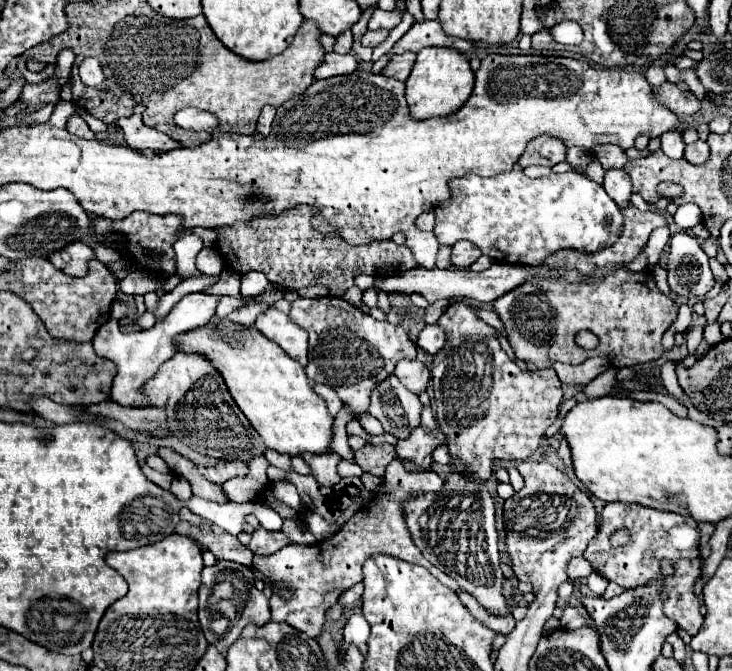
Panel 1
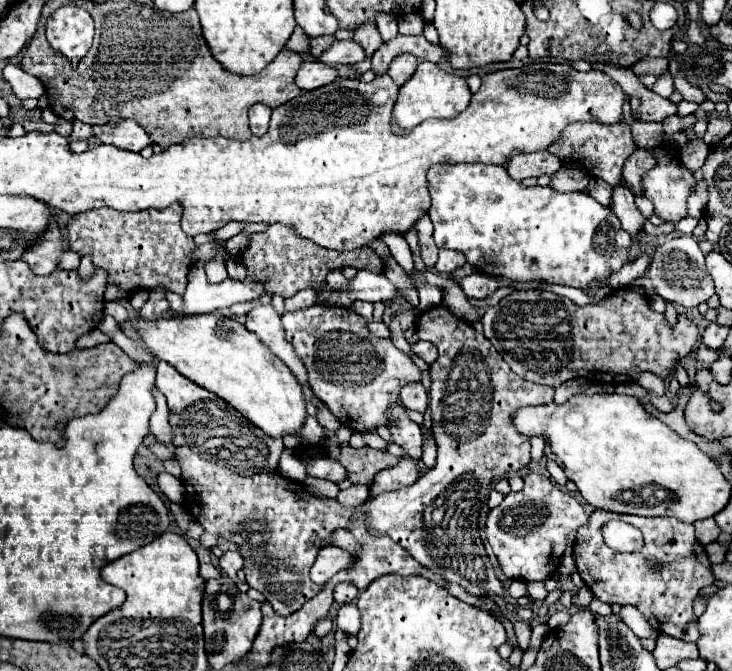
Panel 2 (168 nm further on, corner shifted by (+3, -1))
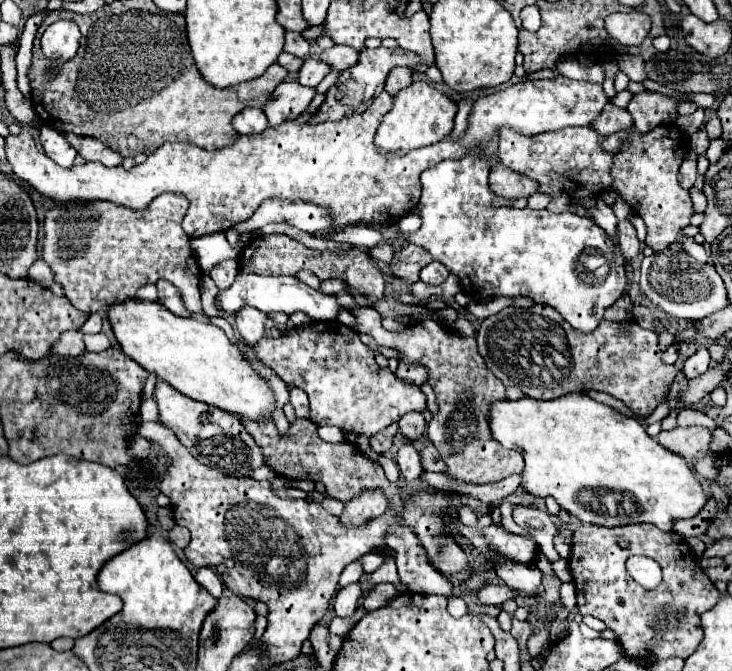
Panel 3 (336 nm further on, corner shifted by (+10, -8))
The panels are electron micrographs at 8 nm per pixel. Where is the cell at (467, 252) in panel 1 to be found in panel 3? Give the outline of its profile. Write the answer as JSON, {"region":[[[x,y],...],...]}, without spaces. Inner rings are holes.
{"region":[[[429,262],[429,266],[425,266],[421,270],[421,280],[427,282],[427,284],[441,284],[445,282],[449,276],[449,270],[445,264],[439,264],[439,262]]]}

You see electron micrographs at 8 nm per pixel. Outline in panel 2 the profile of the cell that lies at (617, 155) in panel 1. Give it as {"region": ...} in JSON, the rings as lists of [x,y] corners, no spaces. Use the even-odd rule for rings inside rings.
{"region":[[[623,121],[615,125],[604,125],[590,122],[570,123],[562,135],[548,147],[552,155],[556,155],[564,163],[581,165],[592,177],[606,181],[608,185],[618,185],[622,181],[622,165],[636,149],[630,127]]]}

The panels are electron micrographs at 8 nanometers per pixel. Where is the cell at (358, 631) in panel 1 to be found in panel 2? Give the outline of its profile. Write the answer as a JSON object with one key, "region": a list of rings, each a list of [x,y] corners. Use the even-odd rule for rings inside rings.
{"region":[[[344,603],[338,609],[338,617],[336,617],[336,625],[350,635],[356,635],[360,629],[360,611],[356,607],[356,603]]]}

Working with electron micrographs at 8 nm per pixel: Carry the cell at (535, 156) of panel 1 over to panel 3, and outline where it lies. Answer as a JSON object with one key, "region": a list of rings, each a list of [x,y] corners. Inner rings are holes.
{"region":[[[495,164],[489,174],[489,184],[493,192],[501,198],[523,198],[537,192],[537,182],[509,170],[505,164]]]}

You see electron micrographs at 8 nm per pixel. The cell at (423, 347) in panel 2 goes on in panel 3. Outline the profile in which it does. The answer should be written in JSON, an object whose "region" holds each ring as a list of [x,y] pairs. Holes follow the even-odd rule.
{"region":[[[399,362],[395,374],[397,374],[397,378],[407,380],[407,382],[413,382],[417,386],[421,386],[427,380],[425,368],[421,364],[417,364],[417,362]]]}

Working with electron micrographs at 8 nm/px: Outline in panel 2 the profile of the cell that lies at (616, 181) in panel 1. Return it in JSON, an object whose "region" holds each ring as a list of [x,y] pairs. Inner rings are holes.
{"region":[[[616,185],[616,187],[614,187],[614,193],[612,193],[612,199],[614,199],[612,211],[614,211],[616,217],[620,219],[622,229],[624,229],[628,235],[636,237],[636,235],[642,231],[646,219],[644,219],[644,215],[638,211],[638,207],[634,205],[634,195],[632,195],[626,187]]]}

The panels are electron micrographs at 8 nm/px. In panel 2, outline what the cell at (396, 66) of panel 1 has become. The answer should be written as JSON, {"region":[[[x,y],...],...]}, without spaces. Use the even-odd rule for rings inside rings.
{"region":[[[404,53],[404,55],[398,55],[398,57],[394,59],[394,63],[392,63],[390,69],[388,69],[388,75],[390,75],[392,81],[400,87],[400,85],[404,85],[404,83],[414,75],[416,67],[418,67],[418,59],[416,59],[414,55]]]}

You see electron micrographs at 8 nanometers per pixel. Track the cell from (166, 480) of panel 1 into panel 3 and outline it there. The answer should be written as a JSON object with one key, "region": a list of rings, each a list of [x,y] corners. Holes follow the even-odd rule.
{"region":[[[173,526],[173,528],[169,530],[169,540],[171,540],[177,548],[185,548],[185,546],[189,544],[189,540],[191,540],[191,534],[189,534],[189,530],[185,530],[185,528],[181,528],[181,526]]]}

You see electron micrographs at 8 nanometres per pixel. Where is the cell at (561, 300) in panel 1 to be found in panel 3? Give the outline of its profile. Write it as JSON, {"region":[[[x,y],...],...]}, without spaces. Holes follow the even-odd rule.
{"region":[[[535,304],[527,308],[503,308],[499,314],[489,316],[481,322],[477,334],[479,354],[485,358],[485,364],[505,386],[517,386],[523,394],[535,400],[553,400],[557,396],[565,396],[569,392],[589,392],[599,390],[619,398],[625,406],[629,406],[637,416],[649,416],[663,400],[667,400],[669,386],[677,376],[677,368],[669,366],[661,358],[661,348],[657,342],[657,334],[653,330],[643,330],[637,320],[609,322],[601,320],[597,330],[585,334],[573,330],[569,322],[551,310],[551,306]]]}

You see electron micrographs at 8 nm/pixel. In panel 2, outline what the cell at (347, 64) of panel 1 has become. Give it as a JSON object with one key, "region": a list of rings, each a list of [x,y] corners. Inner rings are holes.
{"region":[[[306,61],[302,63],[302,67],[296,73],[296,87],[300,87],[302,91],[314,91],[318,87],[330,85],[332,81],[336,81],[336,69],[334,67],[322,67],[322,63],[318,61]]]}

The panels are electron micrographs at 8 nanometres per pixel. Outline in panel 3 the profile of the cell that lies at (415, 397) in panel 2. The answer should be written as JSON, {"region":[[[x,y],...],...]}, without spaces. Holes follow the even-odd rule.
{"region":[[[409,412],[399,420],[399,430],[409,438],[409,440],[417,440],[423,436],[425,432],[425,418],[421,412]]]}

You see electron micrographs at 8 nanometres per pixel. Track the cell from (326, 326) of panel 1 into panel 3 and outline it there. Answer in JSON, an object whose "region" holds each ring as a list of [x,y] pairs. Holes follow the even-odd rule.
{"region":[[[337,320],[309,322],[277,338],[263,338],[255,352],[281,380],[307,392],[311,422],[317,426],[333,424],[343,432],[371,438],[403,414],[425,410],[421,388],[413,386],[413,382],[401,382],[395,372],[377,366],[373,352],[359,340],[359,334]]]}

